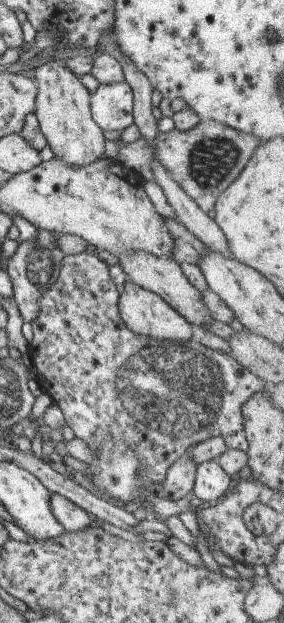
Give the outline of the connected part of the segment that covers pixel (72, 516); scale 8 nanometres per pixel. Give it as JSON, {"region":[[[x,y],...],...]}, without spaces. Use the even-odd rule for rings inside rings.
{"region":[[[50,493],[50,508],[52,508],[52,516],[56,518],[64,531],[78,532],[92,524],[90,514],[56,493]]]}

